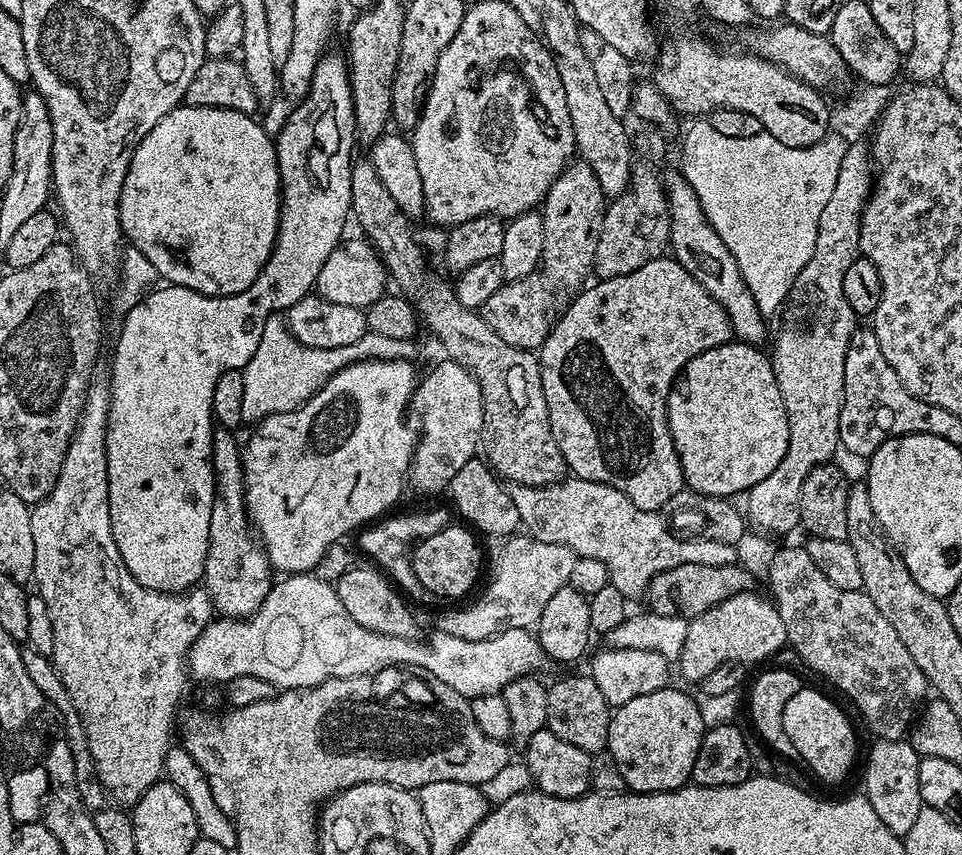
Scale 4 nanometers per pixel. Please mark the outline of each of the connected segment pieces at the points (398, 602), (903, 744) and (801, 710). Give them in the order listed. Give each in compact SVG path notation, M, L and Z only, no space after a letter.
M367 567L348 568L337 580L334 580L338 598L342 606L346 606L346 614L350 614L350 618L354 618L358 626L383 636L407 640L421 639L420 624L412 617L412 612L408 609L409 601L401 595L396 585L379 568Z
M873 739L872 749L868 752L868 761L864 764L863 795L874 806L874 814L886 822L886 826L895 836L903 838L914 826L918 814L924 809L924 799L918 790L918 766L920 755L912 748L907 739Z
M802 686L786 710L782 710L782 726L786 726L786 738L794 746L796 756L804 759L804 764L824 784L840 784L848 776L852 763L856 760L856 732L844 712L828 696L808 686Z

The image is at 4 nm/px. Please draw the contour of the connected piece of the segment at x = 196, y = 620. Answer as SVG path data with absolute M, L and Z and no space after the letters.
M93 382L88 385L88 396L84 399L84 409L80 415L80 421L76 423L76 433L72 436L70 446L66 450L66 458L62 462L62 470L56 479L54 490L45 500L32 508L32 521L30 530L34 530L34 584L37 584L38 595L46 602L50 610L50 622L54 622L54 650L51 654L51 661L56 665L56 673L62 678L70 698L80 715L80 721L84 727L84 733L88 739L88 752L92 756L92 761L96 767L96 776L100 780L105 793L117 805L135 806L164 776L164 759L170 747L170 741L174 736L174 717L177 715L176 703L180 700L180 695L184 692L184 687L190 684L190 677L186 667L186 657L188 648L202 634L208 624L213 623L214 609L212 598L203 587L196 586L183 594L173 594L170 592L155 592L153 588L143 588L136 581L134 574L126 566L122 554L118 554L118 546L114 542L114 534L110 526L110 506L108 505L108 463L106 462L106 434L108 433L108 411L112 393L107 383L99 384Z

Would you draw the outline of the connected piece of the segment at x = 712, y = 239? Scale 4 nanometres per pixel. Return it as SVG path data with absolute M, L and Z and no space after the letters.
M679 170L665 171L662 179L668 193L668 213L670 214L668 243L671 255L724 307L737 341L757 346L763 345L764 335L767 332L769 335L770 332L770 328L764 325L765 313L760 311L758 302L754 302L754 294L750 294L738 270L738 262L734 262L734 254L730 254L726 242L722 242L722 238L716 233L708 216L702 210L702 202L698 194L694 194L683 172Z

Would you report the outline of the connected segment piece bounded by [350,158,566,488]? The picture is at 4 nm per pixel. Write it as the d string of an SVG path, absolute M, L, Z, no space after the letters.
M357 159L352 165L350 178L350 198L352 199L352 216L360 223L360 228L365 237L376 249L379 257L384 262L384 267L394 284L405 297L410 298L410 303L416 309L419 319L428 323L428 328L440 339L440 344L445 348L447 359L461 364L466 371L478 382L478 390L482 390L482 430L480 431L480 444L483 455L493 472L505 481L512 480L513 485L525 484L526 486L546 486L558 484L566 476L566 465L562 450L558 450L558 442L550 430L550 414L546 410L546 394L542 390L542 374L540 373L540 358L535 351L519 348L503 338L498 338L490 326L480 317L479 311L463 308L456 301L455 291L451 287L444 288L444 284L428 272L428 264L424 261L424 252L416 245L412 232L408 229L410 218L394 202L393 196L382 186L382 178L374 170L371 161Z

